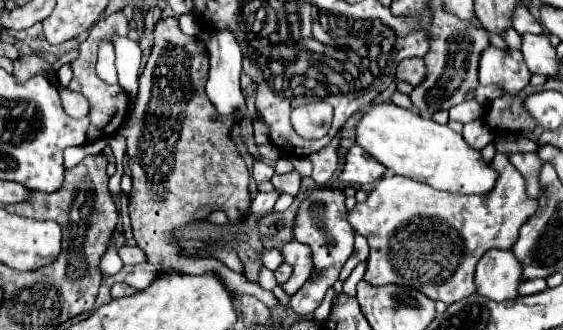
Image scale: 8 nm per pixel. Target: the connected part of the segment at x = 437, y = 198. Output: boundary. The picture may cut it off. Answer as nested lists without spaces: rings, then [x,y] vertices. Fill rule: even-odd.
[[[496,154],[490,162],[494,170],[498,170],[498,182],[490,194],[450,194],[446,190],[434,190],[424,182],[414,182],[404,176],[384,176],[374,184],[368,200],[358,204],[352,212],[348,212],[348,220],[352,228],[368,238],[370,258],[364,280],[372,286],[384,284],[400,284],[420,290],[432,300],[442,300],[446,304],[454,304],[476,292],[474,286],[474,268],[484,252],[490,248],[512,248],[518,240],[520,226],[536,212],[538,202],[530,198],[524,190],[522,174],[510,164],[506,154]]]

